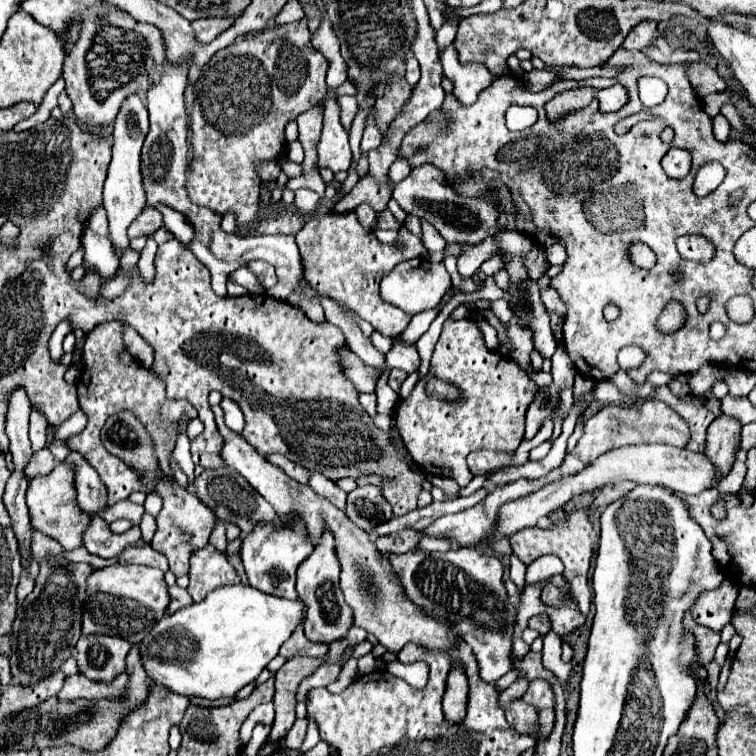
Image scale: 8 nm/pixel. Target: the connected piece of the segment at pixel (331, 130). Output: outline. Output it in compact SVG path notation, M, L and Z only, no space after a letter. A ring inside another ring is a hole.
M330 96L324 110L324 128L318 142L318 168L326 166L332 172L350 168L352 152L348 144L348 132L340 124L340 106L336 96Z

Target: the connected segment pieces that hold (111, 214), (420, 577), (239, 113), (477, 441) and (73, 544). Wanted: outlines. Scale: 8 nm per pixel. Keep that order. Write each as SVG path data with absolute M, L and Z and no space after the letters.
M132 94L132 96L128 96L128 100L124 100L124 104L120 106L120 112L114 120L112 162L110 162L108 178L104 184L104 208L108 212L110 238L120 252L124 252L128 248L128 236L126 236L128 226L146 206L146 192L142 186L142 172L140 172L140 150L142 150L146 134L148 134L148 110L146 110L144 102L140 100L140 96Z
M460 548L448 552L418 552L390 556L392 568L404 586L406 596L436 620L444 620L472 650L486 682L496 682L510 666L512 638L516 626L516 608L510 604L502 584L502 564L496 556L478 552L476 548Z
M306 18L294 24L284 24L276 30L266 30L248 40L234 42L216 52L202 68L200 78L194 84L194 104L190 116L192 160L186 180L188 198L198 200L194 204L206 206L216 214L236 212L238 230L246 232L250 224L258 220L258 196L262 180L256 172L256 166L282 158L286 154L286 124L296 120L302 112L314 106L322 106L326 96L326 70L328 62L310 44Z
M448 318L446 320L446 324L442 328L442 336L436 342L430 366L440 380L452 382L454 386L458 386L462 390L462 400L460 402L442 402L442 400L426 398L424 380L422 380L410 392L408 400L404 400L404 404L400 404L400 408L396 410L398 430L400 430L400 436L404 438L404 444L410 452L410 456L422 468L422 472L452 478L458 482L460 488L464 488L472 480L472 472L466 466L468 452L472 452L472 450L494 450L494 452L506 452L506 454L516 452L516 448L524 436L524 416L538 392L538 386L515 362L502 358L502 354L490 352L484 346L482 334L472 318L464 318L464 320Z
M60 462L48 476L36 476L30 480L26 492L26 504L30 512L30 524L34 530L54 538L62 548L74 550L80 546L80 536L84 534L90 516L78 510L76 506L76 490L74 490L74 472L68 464Z

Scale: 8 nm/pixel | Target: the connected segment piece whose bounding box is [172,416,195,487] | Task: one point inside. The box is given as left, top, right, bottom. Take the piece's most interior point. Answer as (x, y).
(181, 453)

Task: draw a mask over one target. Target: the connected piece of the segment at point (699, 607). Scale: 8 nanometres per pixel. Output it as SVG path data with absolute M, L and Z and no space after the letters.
M726 580L716 590L704 592L696 600L696 604L692 608L692 616L696 618L698 624L720 632L722 626L728 624L730 618L732 618L736 596L738 596L736 582Z

